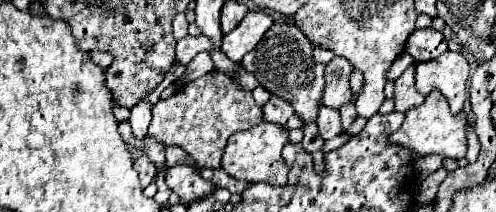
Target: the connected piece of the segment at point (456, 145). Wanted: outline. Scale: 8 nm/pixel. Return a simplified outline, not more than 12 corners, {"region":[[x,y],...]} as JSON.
{"region":[[432,91],[388,145],[422,157],[466,155],[466,113]]}

